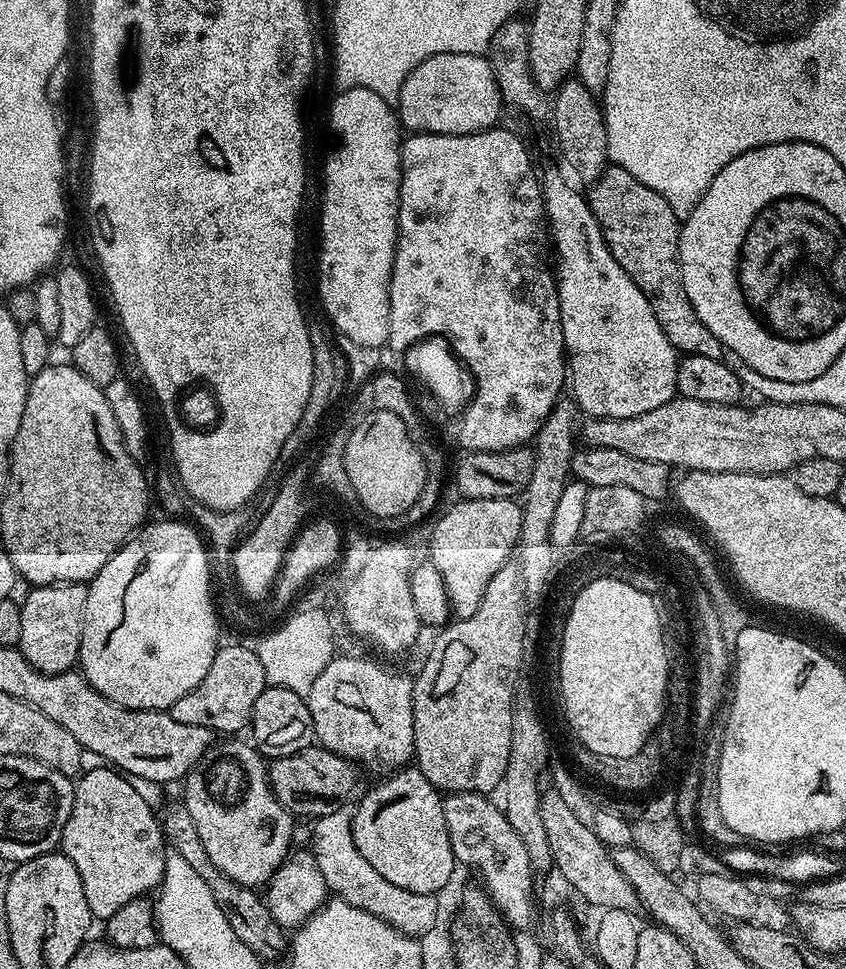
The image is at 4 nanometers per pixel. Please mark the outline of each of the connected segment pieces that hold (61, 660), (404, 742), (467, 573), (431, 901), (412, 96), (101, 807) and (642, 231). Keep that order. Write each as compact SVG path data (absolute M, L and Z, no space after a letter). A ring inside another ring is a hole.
M87 583L42 584L30 588L25 604L20 606L22 634L18 647L34 670L62 674L77 667L87 597Z
M337 655L326 666L326 670L322 670L322 674L318 674L314 686L310 686L310 690L306 693L315 743L321 748L330 750L334 754L338 754L342 758L352 761L352 763L357 766L363 766L363 764L365 764L368 768L388 768L384 770L399 770L405 767L414 756L412 750L414 746L414 702L412 701L412 682L413 677L411 675L403 676L402 673L395 672L394 669L387 668L386 665L379 664L376 660L367 660L364 656Z
M478 498L457 499L457 504L445 516L436 520L427 555L438 566L446 586L448 602L459 619L470 618L482 603L486 586L500 567L509 563L522 530L523 507L515 499Z
M345 806L334 810L334 814L326 814L315 821L312 828L312 845L310 851L318 862L318 870L322 870L322 878L326 878L326 886L333 897L345 900L350 906L366 911L375 918L386 921L410 937L419 938L438 922L436 916L436 896L426 894L410 894L410 890L402 890L402 886L394 886L394 882L386 882L362 854L358 854L358 846L354 846L352 833L351 807Z
M434 54L426 58L402 82L402 90L398 101L398 115L400 123L409 133L433 132L434 134L474 134L485 132L487 128L497 127L502 109L500 91L496 81L496 71L492 68L491 59L481 54Z
M111 766L100 767L104 768L92 768L88 773L85 771L75 781L74 806L70 810L70 818L66 818L58 848L66 858L70 858L70 862L74 862L74 870L78 870L78 878L82 878L82 890L86 890L86 906L90 906L93 917L97 921L106 922L118 914L122 906L147 897L151 888L156 890L163 885L166 875L166 841L157 813L156 816L152 813L147 798L135 788L137 785L125 773Z
M615 166L604 169L599 180L591 181L587 189L588 205L598 218L598 226L604 231L606 246L614 258L618 258L618 266L634 278L638 290L646 294L650 302L650 310L654 310L654 318L658 318L658 326L666 334L677 353L702 355L704 358L720 360L726 349L702 326L702 318L694 314L694 306L690 306L690 298L686 298L686 286L682 286L682 270L680 269L680 225L681 220L674 214L670 202L662 198L650 186L642 186L638 178L630 174L630 170L622 170Z

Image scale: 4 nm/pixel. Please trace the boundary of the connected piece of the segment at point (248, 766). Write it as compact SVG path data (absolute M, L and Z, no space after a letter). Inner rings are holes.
M240 738L225 740L228 740L225 744L213 743L208 753L184 777L182 802L186 810L190 810L190 818L194 818L194 827L198 830L198 838L202 838L202 846L206 846L206 854L210 854L210 862L214 862L214 866L222 870L226 878L256 890L259 889L259 884L260 887L267 885L268 879L290 855L294 817L276 801L276 796L268 785L268 764L265 757L251 743L243 744Z

